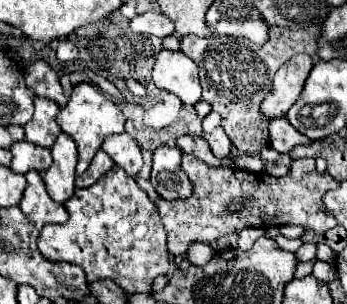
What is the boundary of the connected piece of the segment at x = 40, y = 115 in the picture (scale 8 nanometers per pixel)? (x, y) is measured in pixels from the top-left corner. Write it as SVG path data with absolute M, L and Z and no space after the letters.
M36 97L34 99L34 117L30 123L24 125L26 141L32 141L38 147L50 149L54 145L56 137L62 133L62 129L56 123L58 111L60 111L60 107L54 101Z

